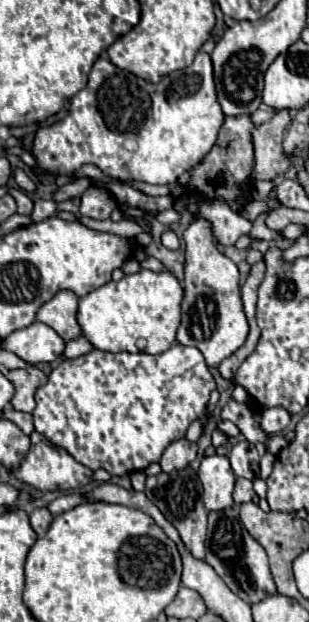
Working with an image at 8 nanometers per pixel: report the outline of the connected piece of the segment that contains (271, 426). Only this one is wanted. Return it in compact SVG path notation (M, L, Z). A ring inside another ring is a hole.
M270 407L260 413L260 425L264 433L280 433L288 427L290 413L284 407Z

